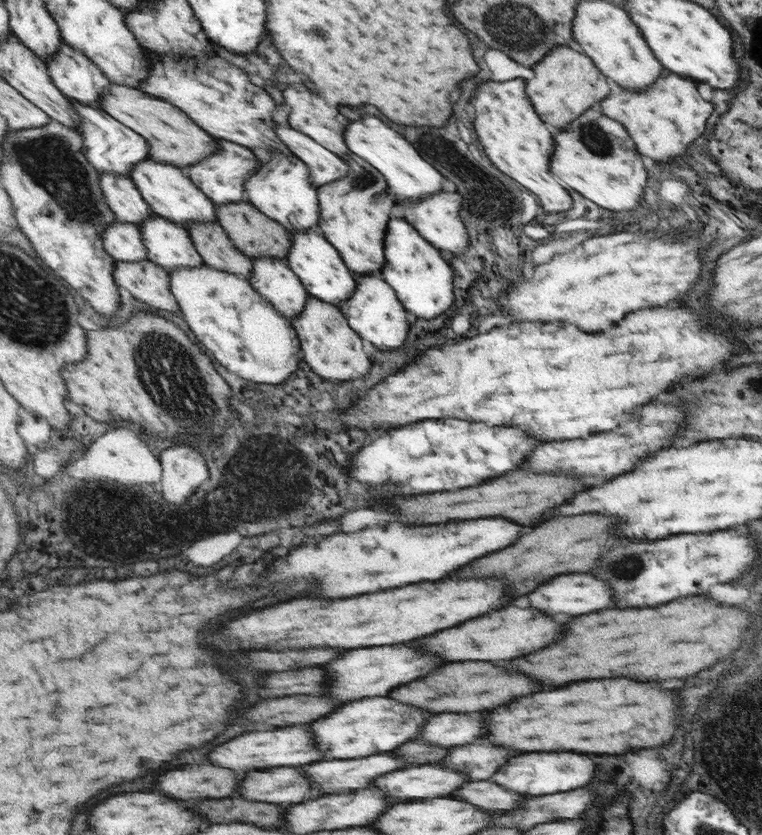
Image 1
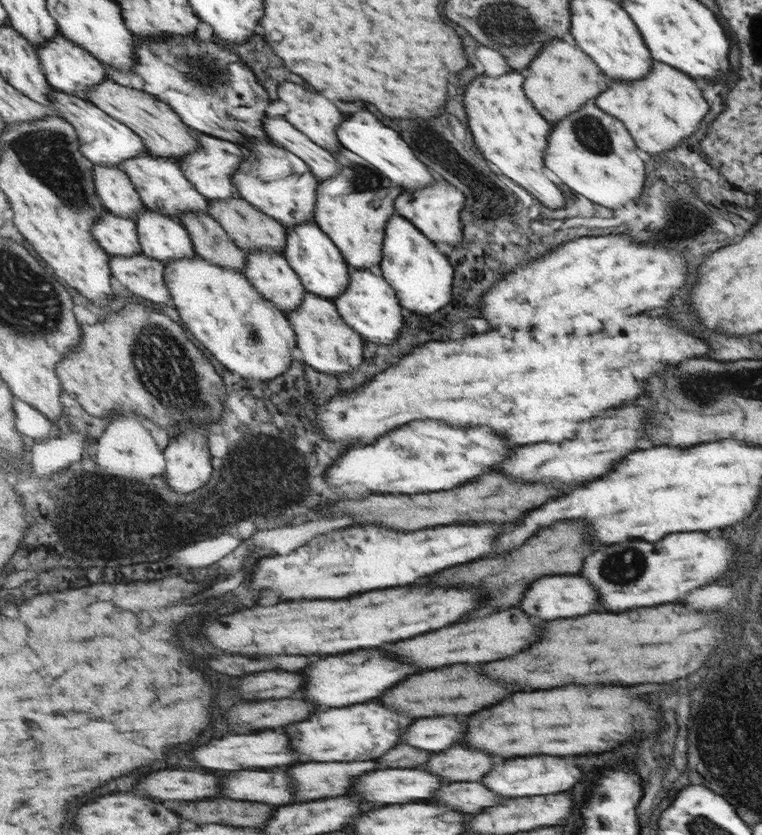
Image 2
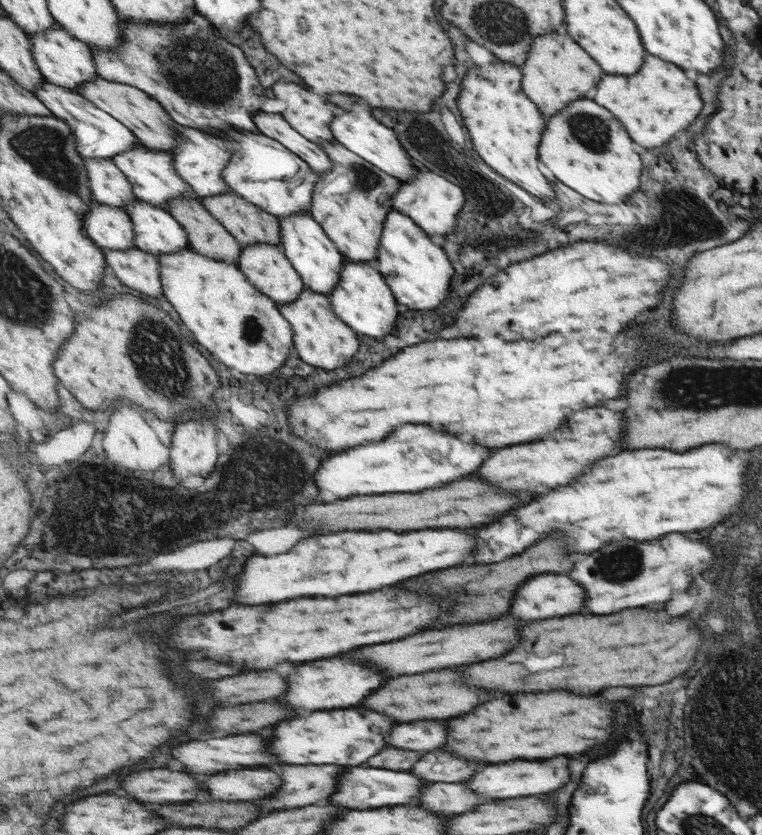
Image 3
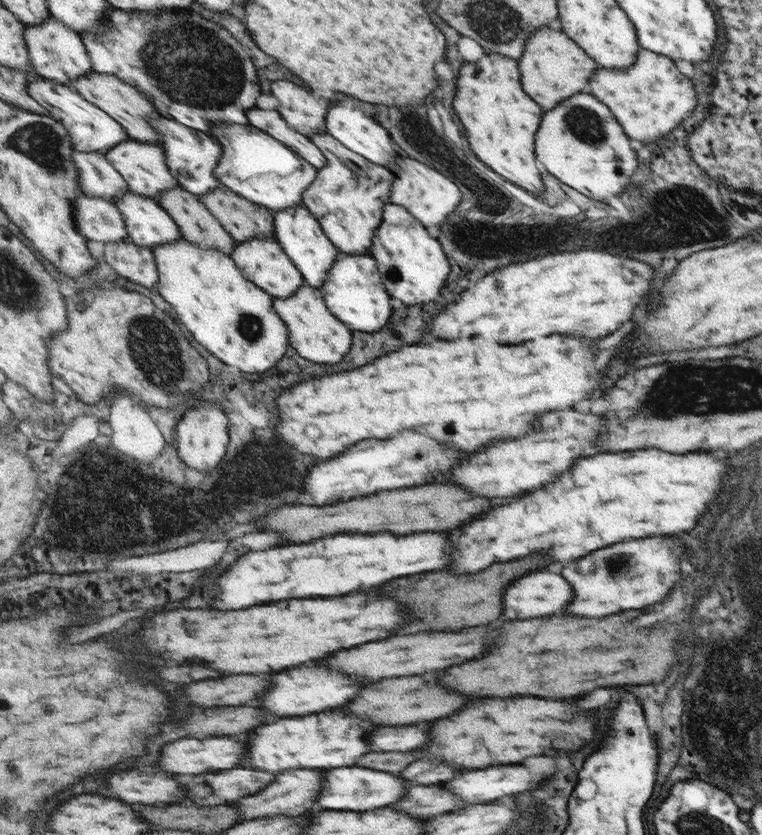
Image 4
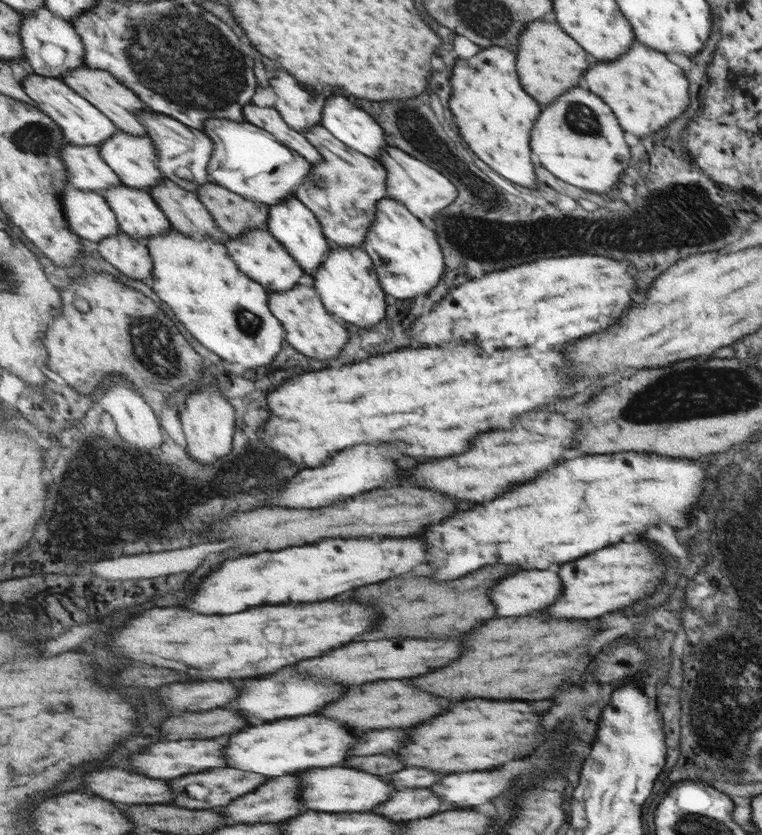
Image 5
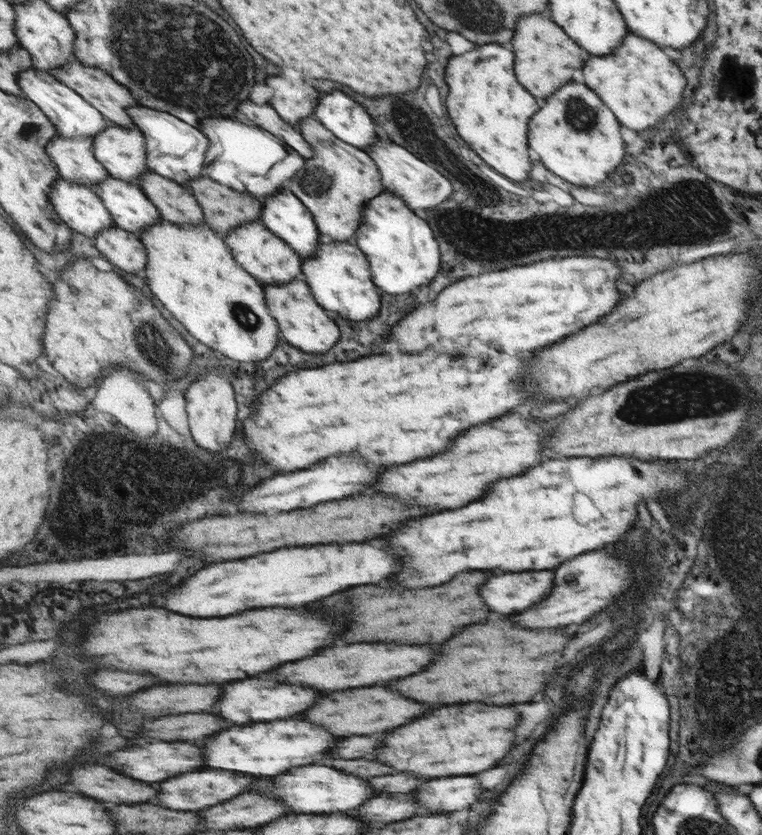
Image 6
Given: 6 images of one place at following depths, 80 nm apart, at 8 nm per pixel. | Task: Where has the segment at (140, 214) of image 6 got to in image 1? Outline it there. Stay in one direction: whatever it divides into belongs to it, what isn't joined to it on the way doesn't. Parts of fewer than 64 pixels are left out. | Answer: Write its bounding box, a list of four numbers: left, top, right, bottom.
[138,215,204,272]

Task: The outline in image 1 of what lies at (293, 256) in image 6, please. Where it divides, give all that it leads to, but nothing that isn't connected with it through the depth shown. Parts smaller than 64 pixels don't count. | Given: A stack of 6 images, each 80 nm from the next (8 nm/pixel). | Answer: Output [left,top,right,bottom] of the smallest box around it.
[250,257,310,320]

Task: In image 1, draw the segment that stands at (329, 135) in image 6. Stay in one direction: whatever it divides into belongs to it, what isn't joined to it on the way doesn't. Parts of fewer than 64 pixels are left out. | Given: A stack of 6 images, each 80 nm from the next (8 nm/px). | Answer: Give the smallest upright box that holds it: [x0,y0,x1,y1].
[319,154,397,275]

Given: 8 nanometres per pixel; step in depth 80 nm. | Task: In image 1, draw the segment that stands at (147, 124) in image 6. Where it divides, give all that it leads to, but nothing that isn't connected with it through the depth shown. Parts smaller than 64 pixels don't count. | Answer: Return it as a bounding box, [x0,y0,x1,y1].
[189,140,263,204]

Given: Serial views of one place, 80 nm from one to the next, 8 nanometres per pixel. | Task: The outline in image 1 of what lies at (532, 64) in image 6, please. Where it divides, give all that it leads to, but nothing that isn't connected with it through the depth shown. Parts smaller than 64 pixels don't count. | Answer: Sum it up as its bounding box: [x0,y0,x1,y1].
[529,46,611,128]

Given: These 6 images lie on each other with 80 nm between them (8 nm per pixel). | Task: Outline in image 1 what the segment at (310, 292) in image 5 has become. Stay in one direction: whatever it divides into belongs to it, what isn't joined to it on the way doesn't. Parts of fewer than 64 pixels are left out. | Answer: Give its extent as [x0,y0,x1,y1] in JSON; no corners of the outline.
[291,296,371,380]

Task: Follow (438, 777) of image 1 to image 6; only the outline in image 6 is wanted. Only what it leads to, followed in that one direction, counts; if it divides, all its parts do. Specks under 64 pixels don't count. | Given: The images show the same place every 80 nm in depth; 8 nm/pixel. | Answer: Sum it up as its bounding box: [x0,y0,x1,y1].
[247,766,375,814]

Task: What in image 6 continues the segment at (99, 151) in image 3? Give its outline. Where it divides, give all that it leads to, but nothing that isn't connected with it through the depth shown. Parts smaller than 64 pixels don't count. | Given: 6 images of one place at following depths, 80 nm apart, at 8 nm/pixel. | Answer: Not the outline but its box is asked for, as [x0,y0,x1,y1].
[18,68,114,137]

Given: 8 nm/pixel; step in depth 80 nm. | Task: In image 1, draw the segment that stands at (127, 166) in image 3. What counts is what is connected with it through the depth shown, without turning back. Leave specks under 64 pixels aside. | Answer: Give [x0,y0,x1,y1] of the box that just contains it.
[129,158,217,229]

